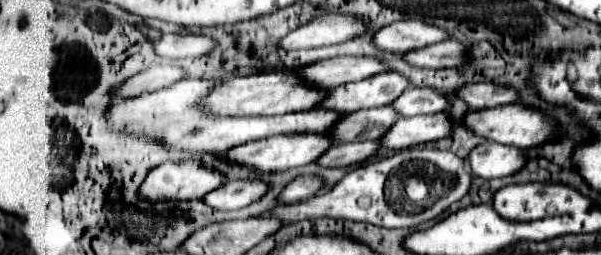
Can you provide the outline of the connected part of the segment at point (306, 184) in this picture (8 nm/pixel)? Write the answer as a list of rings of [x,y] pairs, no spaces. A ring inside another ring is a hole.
[[[301,176],[295,178],[291,184],[287,184],[281,194],[277,196],[277,202],[281,204],[293,204],[293,202],[301,202],[305,198],[311,198],[317,194],[317,190],[323,186],[319,176]]]

